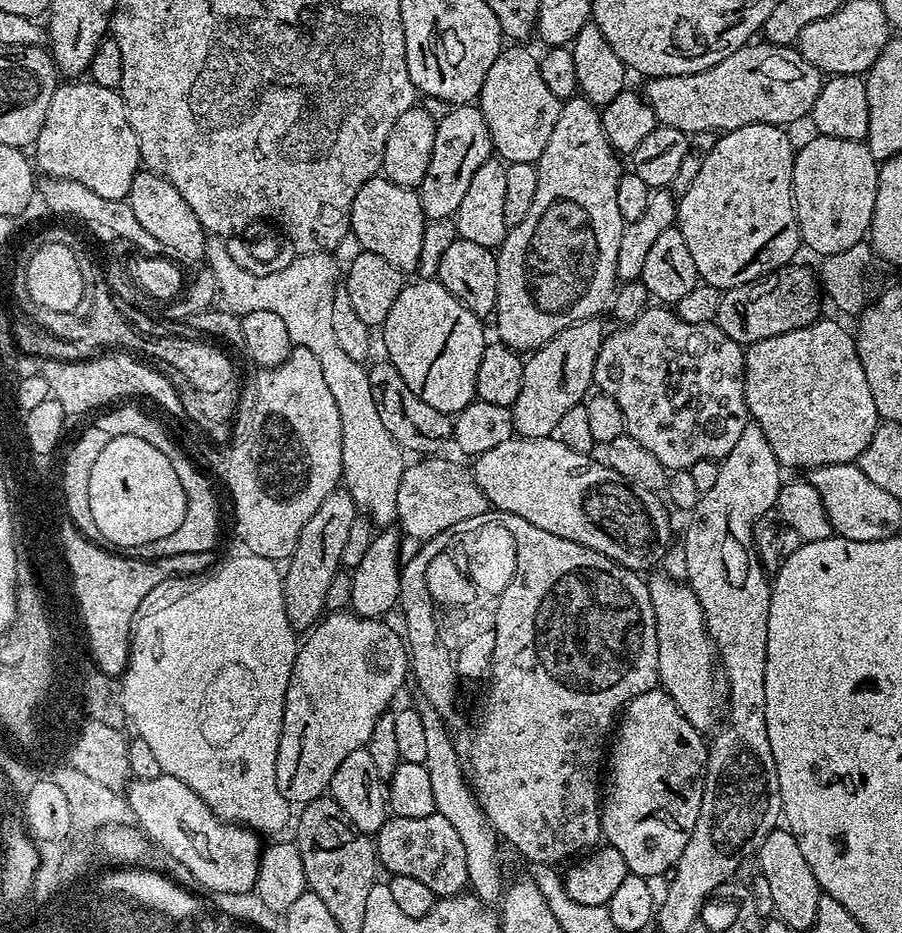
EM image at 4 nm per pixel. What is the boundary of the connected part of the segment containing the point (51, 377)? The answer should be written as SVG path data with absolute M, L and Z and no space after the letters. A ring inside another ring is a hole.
M96 354L87 360L59 360L56 364L37 364L37 367L44 372L46 386L50 386L51 399L62 402L65 417L84 416L92 411L95 413L113 402L136 398L132 396L149 396L150 399L157 400L170 415L178 418L184 416L182 402L175 386L162 374L156 373L147 363L139 364L134 358L136 356L132 354L104 355Z

